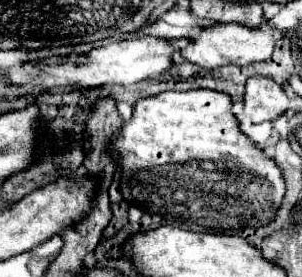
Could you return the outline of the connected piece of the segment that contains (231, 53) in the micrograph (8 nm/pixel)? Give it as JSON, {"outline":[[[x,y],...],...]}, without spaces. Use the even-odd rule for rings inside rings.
{"outline":[[[266,21],[258,29],[248,29],[238,23],[212,25],[212,27],[202,29],[196,37],[188,39],[188,43],[182,45],[182,49],[180,49],[180,55],[186,61],[196,63],[206,69],[214,69],[214,67],[222,67],[222,65],[230,65],[230,63],[244,67],[244,65],[250,65],[256,61],[266,61],[272,55],[274,45],[280,37],[282,37],[282,31],[272,29]]]}

